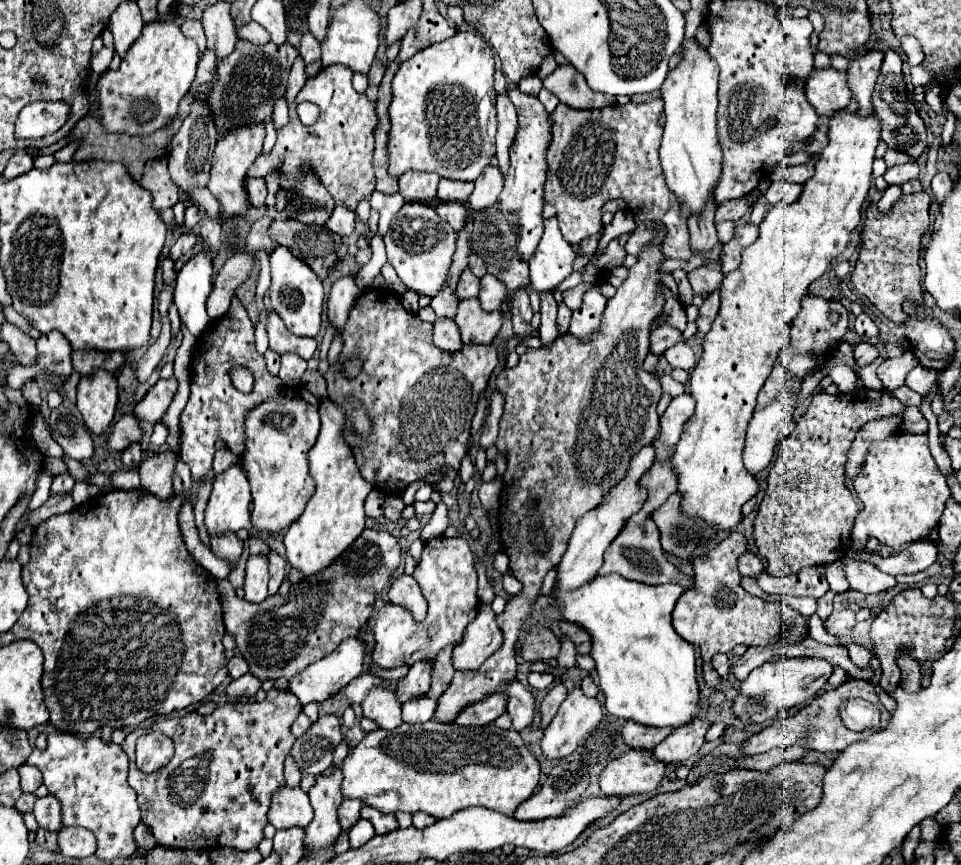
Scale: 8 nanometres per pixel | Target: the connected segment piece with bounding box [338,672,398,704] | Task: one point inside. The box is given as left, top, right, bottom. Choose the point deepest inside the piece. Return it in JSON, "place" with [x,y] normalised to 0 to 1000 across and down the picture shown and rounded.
{"place":[370,800]}

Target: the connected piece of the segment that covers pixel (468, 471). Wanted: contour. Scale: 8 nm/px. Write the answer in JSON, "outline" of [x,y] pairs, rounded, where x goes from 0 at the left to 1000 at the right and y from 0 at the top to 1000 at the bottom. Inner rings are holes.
{"outline":[[[485,525],[485,527],[481,529],[481,539],[479,539],[477,548],[479,548],[479,555],[481,555],[481,557],[487,557],[487,555],[489,555],[489,550],[493,548],[493,536],[491,536],[489,525]]]}

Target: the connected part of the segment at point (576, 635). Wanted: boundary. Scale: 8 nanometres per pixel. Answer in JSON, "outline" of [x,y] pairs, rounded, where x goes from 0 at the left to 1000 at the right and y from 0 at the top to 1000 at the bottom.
{"outline":[[[583,719],[583,728],[585,733],[593,735],[601,749],[601,756],[606,758],[612,758],[614,751],[616,751],[616,735],[606,726],[606,724],[599,724],[595,719]]]}

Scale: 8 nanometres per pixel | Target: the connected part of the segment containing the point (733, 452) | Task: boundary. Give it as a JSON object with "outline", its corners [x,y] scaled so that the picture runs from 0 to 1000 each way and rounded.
{"outline":[[[870,129],[864,139],[864,166],[855,173],[853,178],[853,185],[849,187],[849,201],[837,213],[837,222],[832,224],[832,229],[824,236],[807,236],[799,243],[797,252],[793,254],[791,259],[791,275],[778,284],[772,294],[772,305],[764,312],[764,314],[758,314],[753,317],[753,324],[749,328],[749,361],[745,365],[745,370],[741,372],[741,379],[739,384],[735,386],[735,395],[733,395],[733,405],[728,409],[728,416],[718,435],[718,455],[720,460],[724,462],[724,479],[716,486],[716,492],[712,492],[712,502],[708,504],[708,511],[703,513],[703,520],[701,520],[701,527],[697,529],[697,536],[701,541],[701,546],[706,546],[706,571],[710,573],[710,580],[708,580],[708,592],[716,594],[718,599],[724,599],[724,601],[733,601],[737,608],[745,610],[745,615],[753,615],[753,613],[762,613],[770,599],[772,599],[772,592],[770,587],[774,585],[774,580],[778,580],[787,569],[789,569],[789,555],[776,546],[774,536],[772,536],[772,518],[774,518],[774,504],[776,504],[776,492],[783,483],[783,474],[787,469],[787,458],[791,453],[791,449],[795,446],[805,418],[807,418],[807,412],[810,407],[820,398],[820,386],[822,386],[822,375],[826,370],[826,365],[832,361],[832,347],[837,345],[841,331],[853,321],[862,305],[876,294],[876,289],[880,287],[882,282],[882,273],[884,268],[895,259],[895,245],[897,245],[897,236],[903,227],[903,220],[905,220],[905,201],[907,201],[907,187],[909,187],[909,173],[916,164],[916,141],[912,134],[903,134],[903,136],[895,136],[893,132],[880,132],[880,129]]]}

